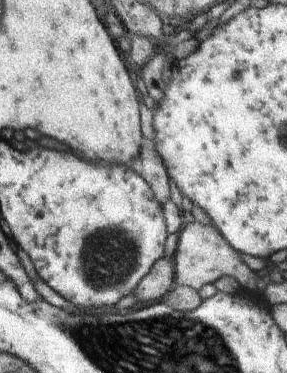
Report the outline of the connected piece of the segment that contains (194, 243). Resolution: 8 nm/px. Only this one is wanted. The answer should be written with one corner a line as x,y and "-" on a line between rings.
199,222
186,225
178,235
177,244
177,251
173,256
176,268
175,283
200,291
205,285
215,285
220,278
230,276
235,277
247,293
264,295
269,280
259,276
245,262
241,262
240,252
230,245
213,222
206,226

